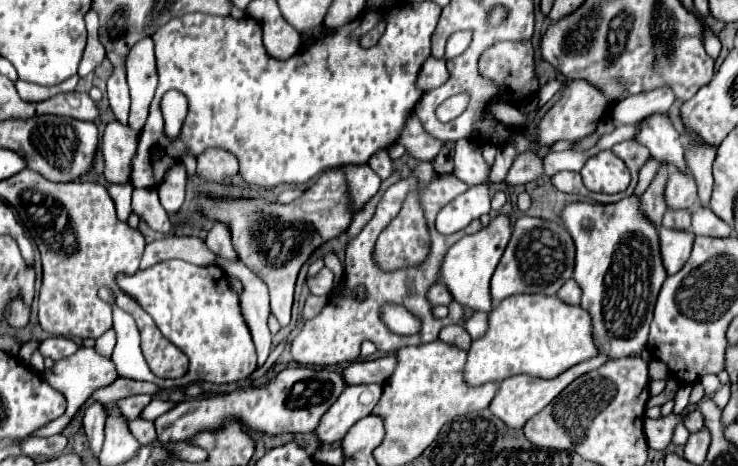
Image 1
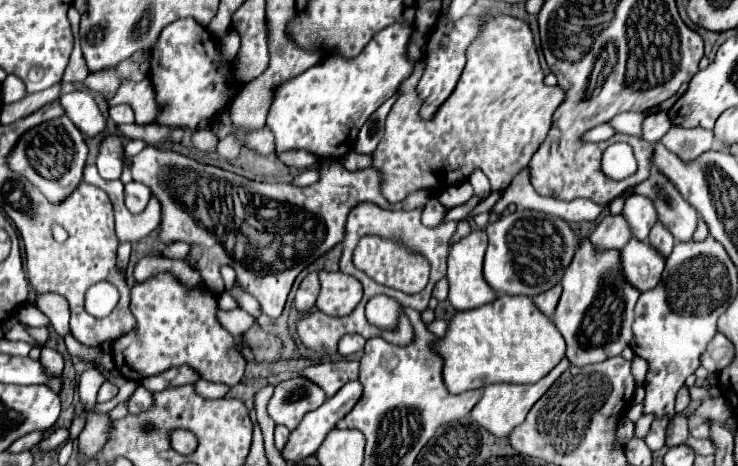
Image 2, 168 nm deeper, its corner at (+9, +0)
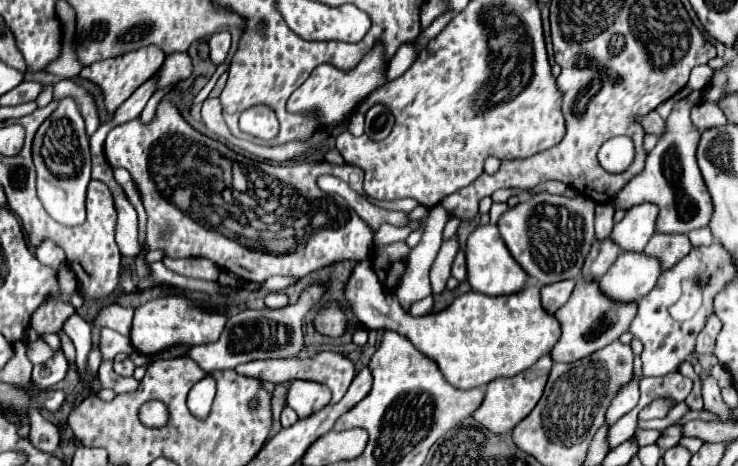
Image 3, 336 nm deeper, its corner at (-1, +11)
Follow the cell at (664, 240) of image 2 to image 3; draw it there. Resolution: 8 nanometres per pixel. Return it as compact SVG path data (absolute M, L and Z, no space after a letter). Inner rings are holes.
M654 233L648 241L644 253L654 255L662 261L662 269L670 269L690 251L690 241L682 233Z

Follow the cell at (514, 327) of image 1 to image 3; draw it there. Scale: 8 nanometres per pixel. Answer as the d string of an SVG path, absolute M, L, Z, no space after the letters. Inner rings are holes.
M364 259L356 263L344 283L344 299L354 317L366 327L388 327L406 335L418 351L438 363L446 381L456 389L484 387L498 377L512 377L530 369L542 355L550 355L562 335L558 319L540 305L536 285L526 285L522 291L502 297L468 291L440 313L412 317L402 311L396 295L380 285L370 259Z

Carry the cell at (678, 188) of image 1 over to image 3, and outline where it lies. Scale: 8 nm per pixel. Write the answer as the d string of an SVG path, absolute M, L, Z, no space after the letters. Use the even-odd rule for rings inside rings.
M640 203L626 211L626 217L614 225L612 239L622 251L644 251L646 243L656 231L658 207L654 203Z

